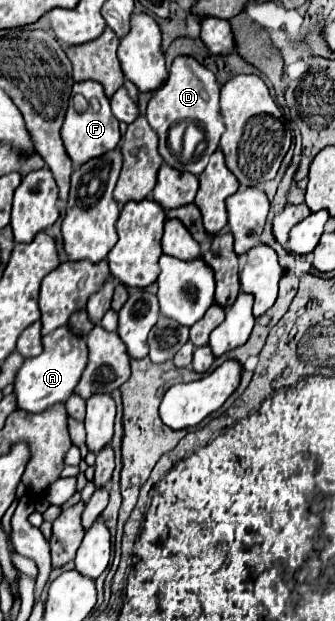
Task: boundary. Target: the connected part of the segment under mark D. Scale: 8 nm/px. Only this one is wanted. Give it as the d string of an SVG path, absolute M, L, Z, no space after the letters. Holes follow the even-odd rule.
M176 57L176 61L172 63L170 67L170 75L168 75L168 81L156 89L152 93L152 99L148 101L148 109L146 109L146 119L150 123L150 127L158 133L158 139L160 139L160 155L164 159L166 165L170 165L172 169L178 169L178 171L188 171L192 175L200 175L204 171L204 167L208 165L208 157L218 149L218 141L220 141L220 135L224 133L224 125L220 121L220 115L218 115L218 99L220 99L220 85L216 83L216 77L212 71L208 71L206 67L202 67L196 59L192 57ZM180 121L192 121L192 123L200 123L200 127L204 129L206 133L206 151L204 155L200 157L198 163L180 163L178 157L174 157L168 147L166 147L166 137L168 137L168 131L172 125L180 123Z

